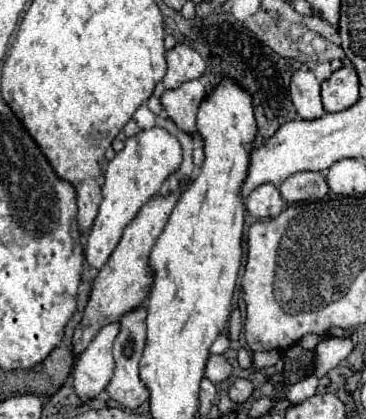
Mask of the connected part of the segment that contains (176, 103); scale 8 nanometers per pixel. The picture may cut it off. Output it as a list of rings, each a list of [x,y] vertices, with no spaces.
[[[194,79],[186,81],[184,85],[172,91],[164,91],[160,95],[160,103],[178,129],[196,135],[196,111],[204,95],[206,95],[204,85],[198,79]]]

